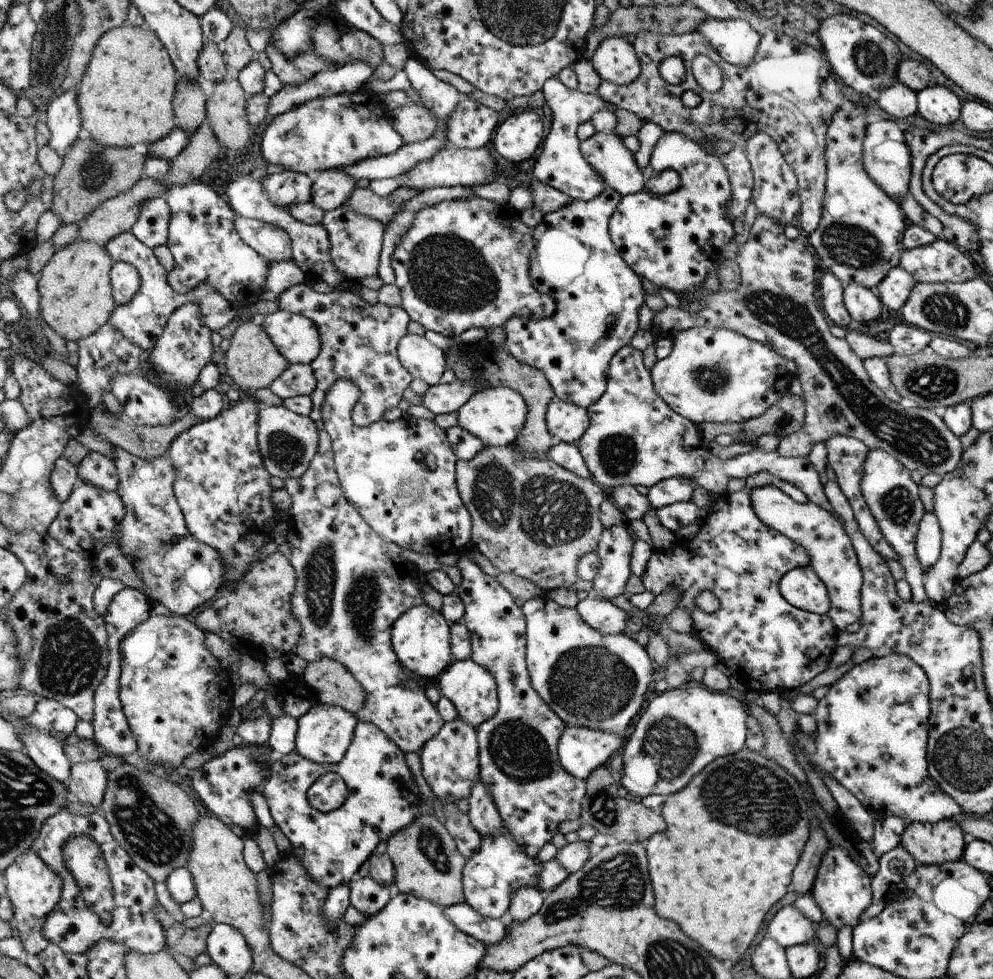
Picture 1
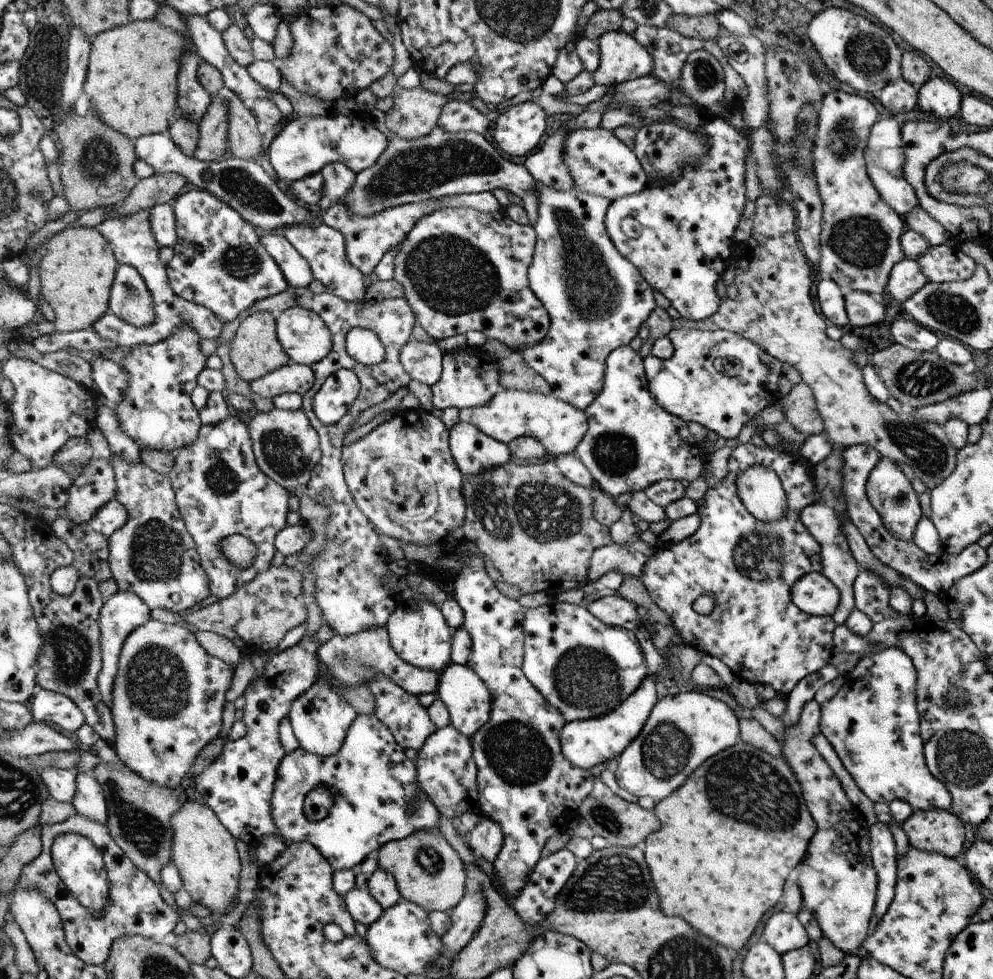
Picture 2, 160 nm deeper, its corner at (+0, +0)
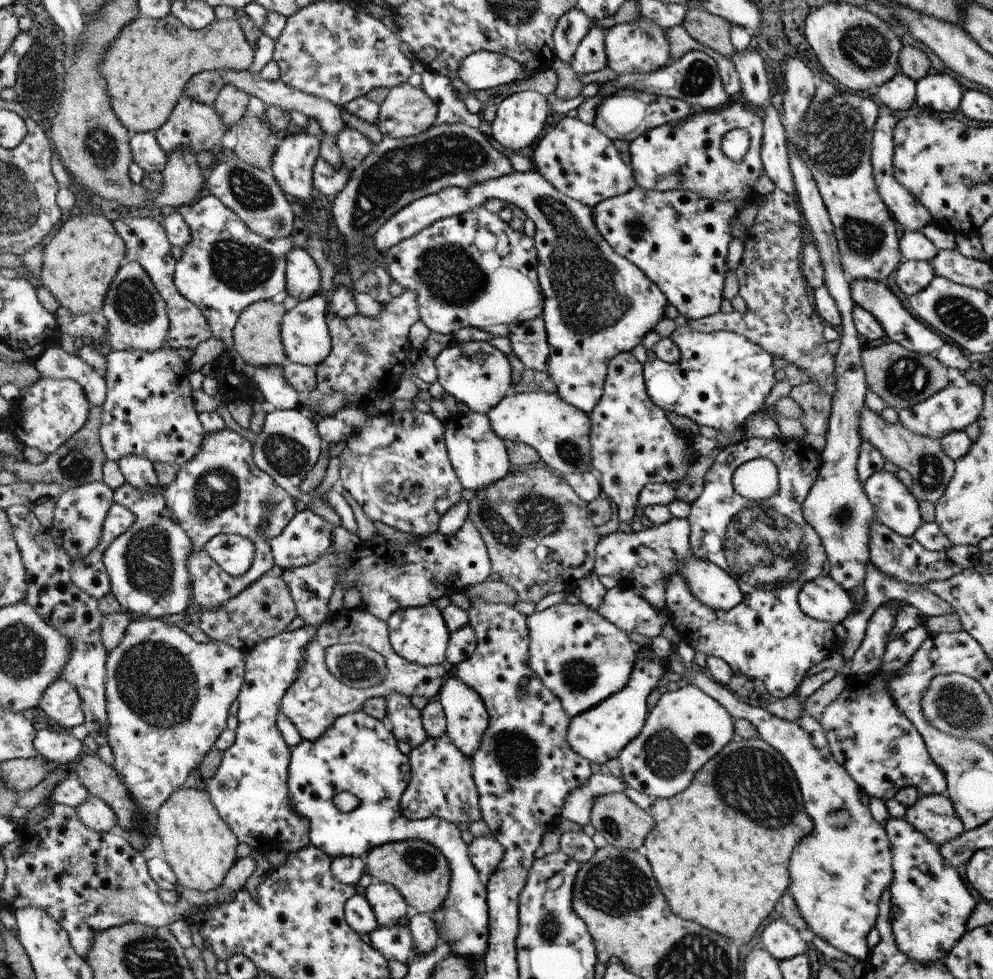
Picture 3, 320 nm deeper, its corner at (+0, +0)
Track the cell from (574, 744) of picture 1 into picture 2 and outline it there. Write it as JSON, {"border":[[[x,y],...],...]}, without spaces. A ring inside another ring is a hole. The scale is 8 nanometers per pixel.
{"border":[[[647,678],[629,699],[624,700],[614,711],[600,717],[568,723],[562,731],[562,750],[567,760],[586,770],[616,760],[643,731],[648,714],[654,711],[658,703],[656,696],[656,686],[652,678]]]}

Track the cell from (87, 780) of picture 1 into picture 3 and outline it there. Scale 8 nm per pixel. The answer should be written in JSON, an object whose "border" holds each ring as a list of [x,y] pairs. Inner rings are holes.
{"border":[[[90,794],[90,798],[78,806],[78,812],[83,822],[98,832],[109,832],[117,829],[117,818],[108,802],[100,796]]]}

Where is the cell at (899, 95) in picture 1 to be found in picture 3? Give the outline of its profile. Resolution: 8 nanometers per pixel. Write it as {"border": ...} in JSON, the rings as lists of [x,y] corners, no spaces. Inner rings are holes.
{"border":[[[899,73],[895,79],[884,84],[876,96],[881,105],[890,112],[908,110],[916,99],[916,82]]]}

